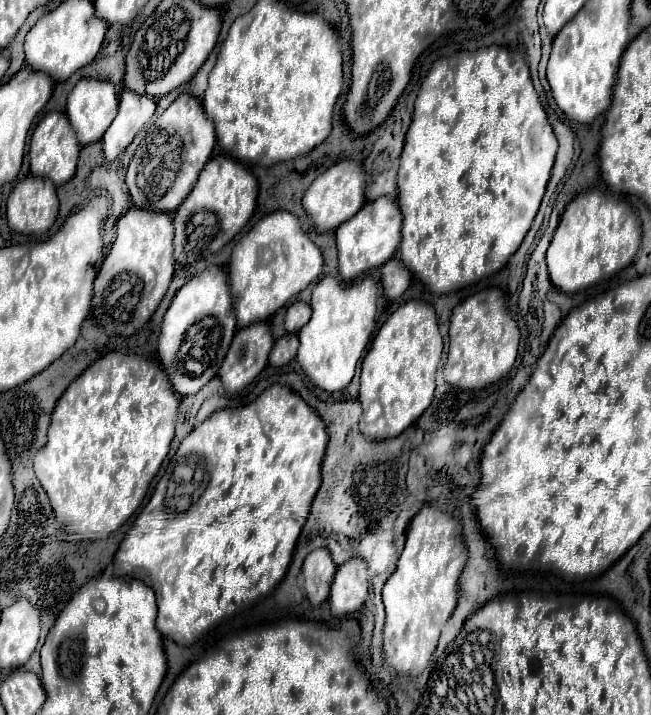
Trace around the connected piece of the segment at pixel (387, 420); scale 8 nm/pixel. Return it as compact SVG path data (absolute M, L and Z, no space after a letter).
M410 300L400 306L382 324L362 362L358 400L364 414L360 420L360 432L374 440L386 440L398 436L416 422L432 402L440 356L442 336L438 332L434 306L422 300Z

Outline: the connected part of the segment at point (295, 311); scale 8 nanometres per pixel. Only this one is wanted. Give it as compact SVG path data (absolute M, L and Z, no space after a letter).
M294 302L288 310L286 310L286 318L284 318L284 326L286 332L298 332L312 316L312 310L308 304L304 302Z

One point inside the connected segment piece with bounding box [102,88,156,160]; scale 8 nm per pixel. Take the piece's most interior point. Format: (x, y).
(134, 112)

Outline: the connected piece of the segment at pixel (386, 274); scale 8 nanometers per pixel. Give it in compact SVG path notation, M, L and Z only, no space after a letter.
M392 258L382 266L382 286L388 300L400 298L410 284L410 272L402 268L400 258Z

